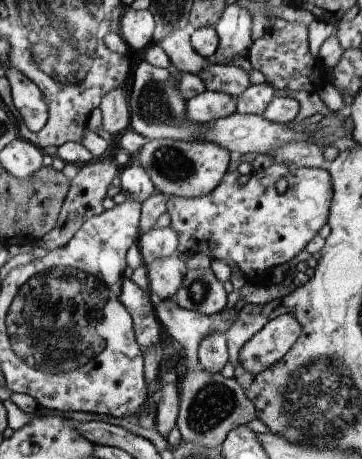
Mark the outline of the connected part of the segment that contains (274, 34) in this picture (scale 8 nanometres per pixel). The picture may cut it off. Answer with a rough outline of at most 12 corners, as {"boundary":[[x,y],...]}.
{"boundary":[[288,22],[253,41],[246,57],[276,90],[320,93],[326,67],[308,27]]}

